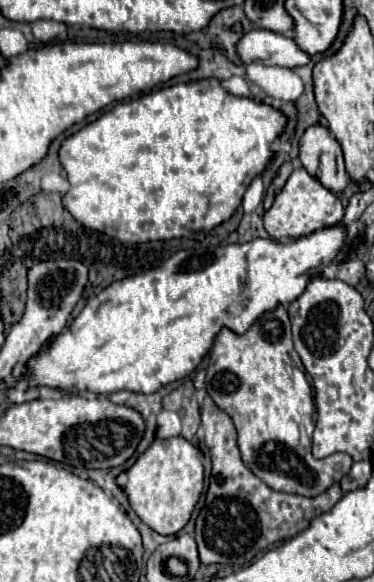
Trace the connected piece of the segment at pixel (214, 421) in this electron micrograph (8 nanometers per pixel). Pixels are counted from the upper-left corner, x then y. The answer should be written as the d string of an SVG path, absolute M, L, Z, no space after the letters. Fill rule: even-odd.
M209 396L203 398L201 426L213 462L205 504L195 520L195 542L203 564L245 566L273 544L297 536L315 516L329 512L343 496L339 484L333 484L327 492L315 498L271 490L243 464L231 418Z

